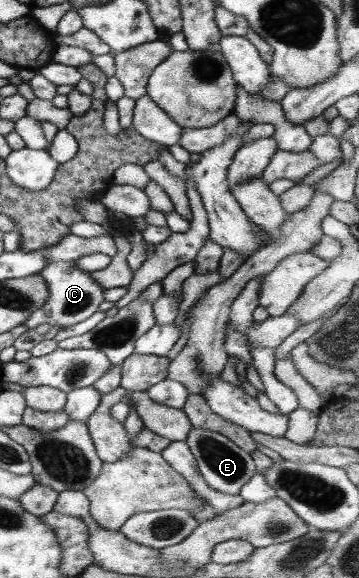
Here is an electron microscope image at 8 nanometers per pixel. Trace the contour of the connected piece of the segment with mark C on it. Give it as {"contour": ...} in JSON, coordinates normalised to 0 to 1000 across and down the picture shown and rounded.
{"contour":[[[153,452],[136,455],[111,476],[123,488],[131,490],[136,512],[125,526],[97,535],[70,554],[67,562],[81,569],[97,569],[109,578],[131,578],[145,564],[203,564],[228,554],[242,554],[265,538],[276,536],[281,526],[292,522],[287,510],[290,495],[281,495],[251,476],[212,460],[214,453],[203,452]]]}

